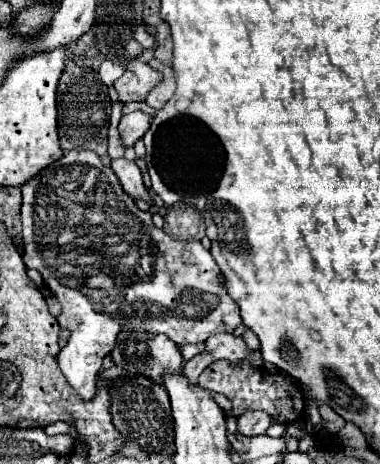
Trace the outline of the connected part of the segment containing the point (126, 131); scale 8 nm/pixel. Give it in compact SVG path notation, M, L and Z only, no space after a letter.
M146 113L124 115L120 119L120 125L118 125L122 145L124 147L134 147L134 143L144 137L148 127L150 127L150 115L146 115Z

